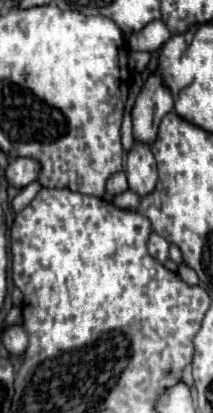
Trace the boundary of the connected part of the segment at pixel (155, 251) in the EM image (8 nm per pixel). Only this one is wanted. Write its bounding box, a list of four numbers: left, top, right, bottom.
[148,232,168,264]

